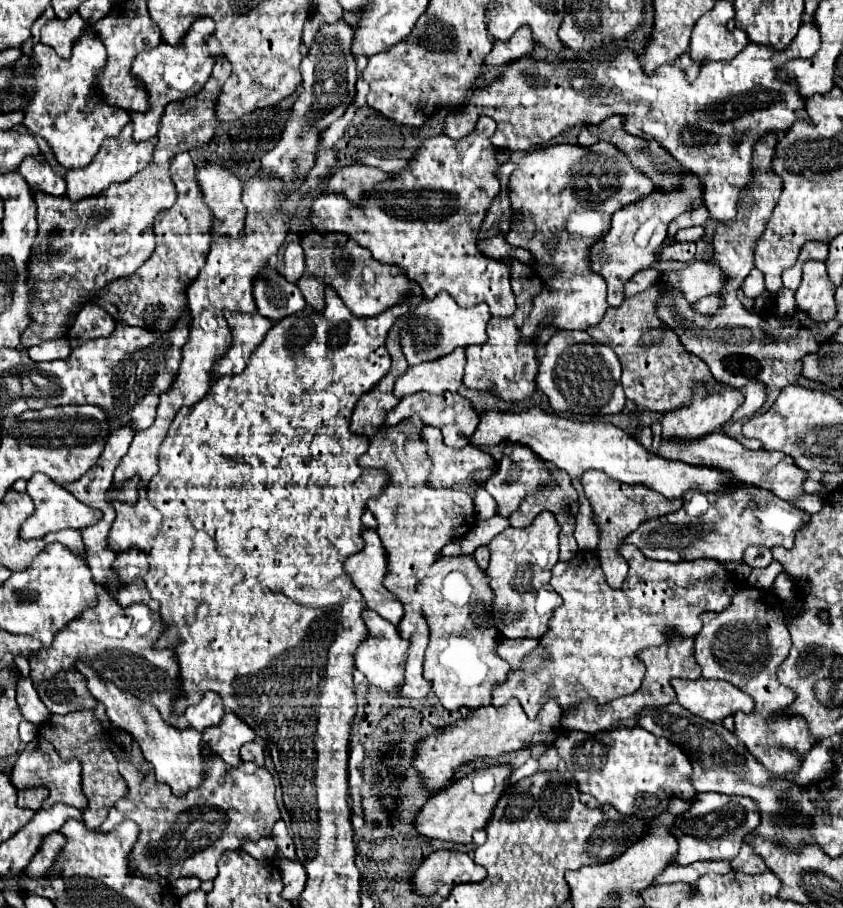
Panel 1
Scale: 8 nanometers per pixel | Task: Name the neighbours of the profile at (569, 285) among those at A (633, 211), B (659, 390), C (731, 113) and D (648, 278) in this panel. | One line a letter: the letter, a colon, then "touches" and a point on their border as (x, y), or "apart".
A: touches (602, 237)
B: touches (598, 322)
C: touches (539, 147)
D: apart

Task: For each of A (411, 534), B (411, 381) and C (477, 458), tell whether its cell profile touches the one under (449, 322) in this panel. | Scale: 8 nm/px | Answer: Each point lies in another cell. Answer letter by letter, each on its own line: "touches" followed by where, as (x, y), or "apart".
A: touches (402, 351)
B: touches (439, 356)
C: apart

